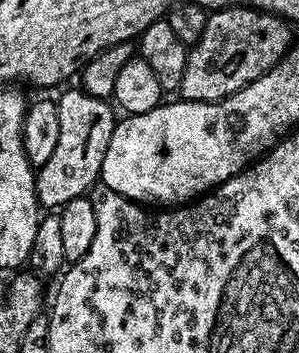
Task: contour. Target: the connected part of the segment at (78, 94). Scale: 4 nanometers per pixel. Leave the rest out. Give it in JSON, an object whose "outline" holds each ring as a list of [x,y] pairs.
{"outline":[[[82,87],[67,89],[56,101],[58,147],[36,169],[36,197],[48,211],[63,209],[66,203],[85,196],[100,181],[102,159],[106,159],[106,147],[110,147],[110,135],[118,120],[117,110],[105,98],[90,95]]]}

